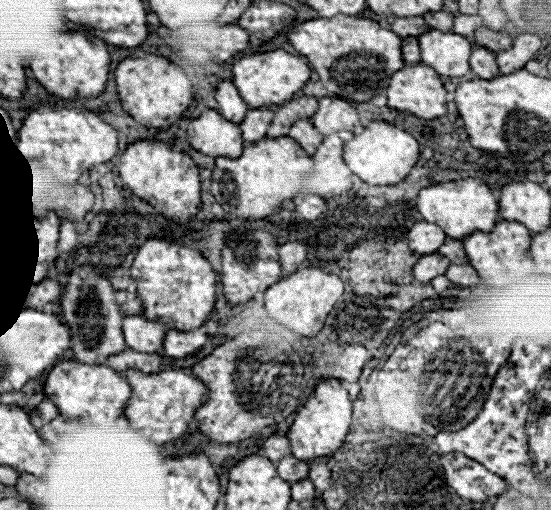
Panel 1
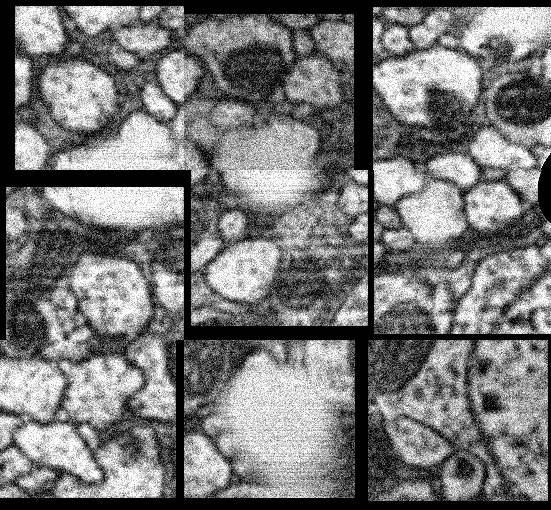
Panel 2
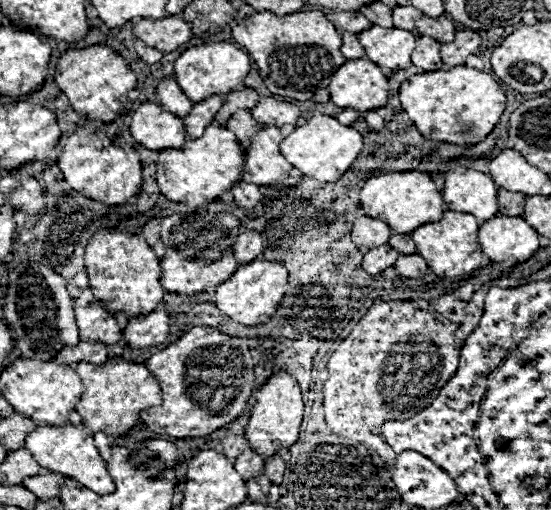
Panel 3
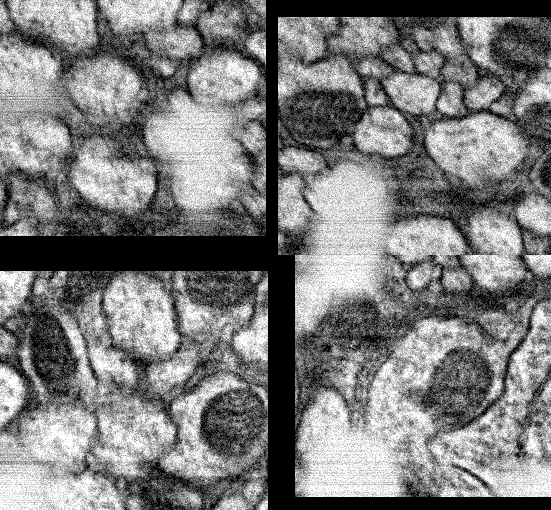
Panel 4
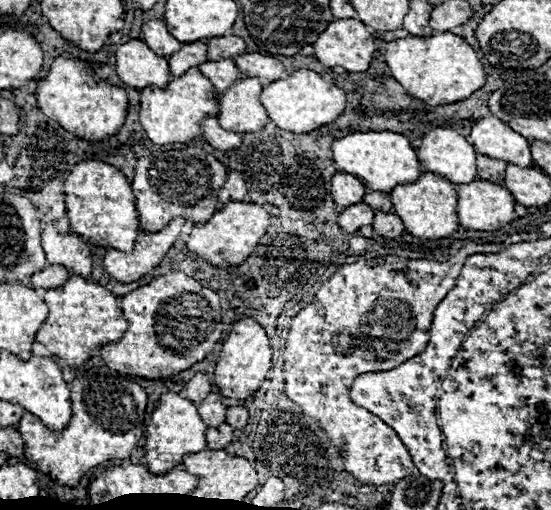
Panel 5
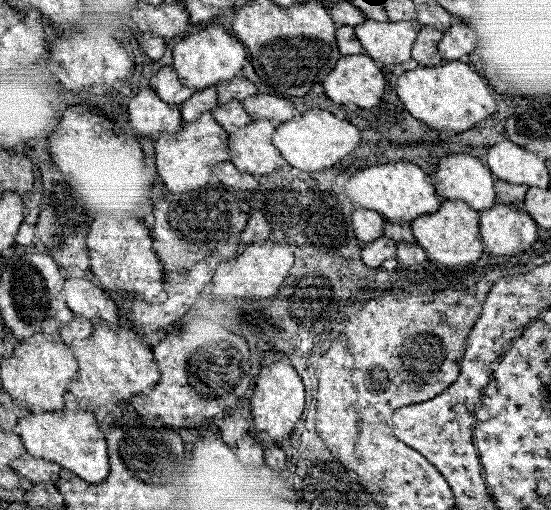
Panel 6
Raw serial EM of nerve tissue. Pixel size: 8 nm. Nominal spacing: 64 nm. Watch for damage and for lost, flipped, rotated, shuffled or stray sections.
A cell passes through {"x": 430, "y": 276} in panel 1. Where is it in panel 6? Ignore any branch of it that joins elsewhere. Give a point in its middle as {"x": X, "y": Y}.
{"x": 375, "y": 252}

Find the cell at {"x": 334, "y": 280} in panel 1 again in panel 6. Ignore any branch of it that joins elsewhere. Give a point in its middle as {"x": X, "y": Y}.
{"x": 258, "y": 272}

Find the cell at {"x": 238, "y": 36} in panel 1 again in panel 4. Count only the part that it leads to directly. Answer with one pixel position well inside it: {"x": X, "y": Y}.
{"x": 182, "y": 43}

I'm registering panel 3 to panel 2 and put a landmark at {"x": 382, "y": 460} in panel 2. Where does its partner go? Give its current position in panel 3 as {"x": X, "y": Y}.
{"x": 388, "y": 493}

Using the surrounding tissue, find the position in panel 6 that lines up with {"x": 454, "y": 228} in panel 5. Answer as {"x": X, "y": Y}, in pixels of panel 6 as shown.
{"x": 478, "y": 257}

